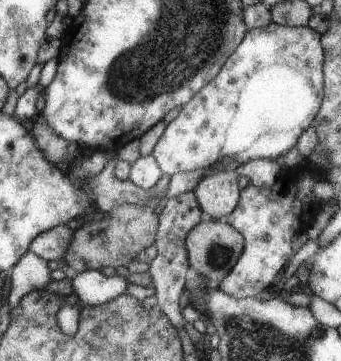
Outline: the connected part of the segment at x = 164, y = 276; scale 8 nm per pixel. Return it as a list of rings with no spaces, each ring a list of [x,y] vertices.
[[[193,192],[176,195],[166,199],[166,206],[162,208],[160,230],[158,240],[154,242],[157,255],[149,264],[151,286],[155,289],[156,307],[160,308],[168,316],[174,326],[184,328],[186,320],[180,310],[180,296],[185,290],[186,272],[188,272],[188,253],[185,247],[185,238],[188,232],[205,219],[205,215],[198,204]]]

